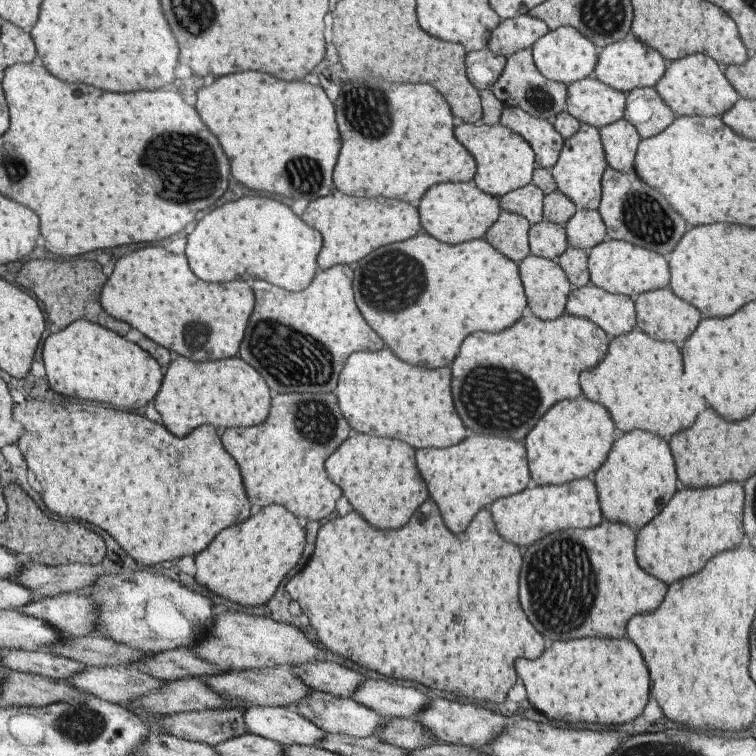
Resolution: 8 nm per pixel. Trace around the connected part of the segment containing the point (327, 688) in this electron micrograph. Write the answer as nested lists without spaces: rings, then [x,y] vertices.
[[[333,662],[307,663],[290,666],[291,672],[314,691],[348,697],[358,690],[366,678],[360,672]]]

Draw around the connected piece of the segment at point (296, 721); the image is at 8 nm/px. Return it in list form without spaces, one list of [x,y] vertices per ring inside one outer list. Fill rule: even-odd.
[[[248,707],[244,710],[248,733],[289,745],[318,745],[328,733],[292,707]]]

